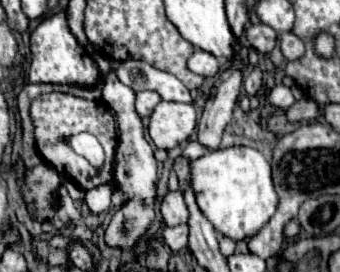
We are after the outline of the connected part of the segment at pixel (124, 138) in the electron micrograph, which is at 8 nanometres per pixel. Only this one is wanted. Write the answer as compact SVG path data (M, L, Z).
M113 70L105 78L103 102L117 114L117 120L119 120L119 146L117 146L115 164L113 164L115 184L117 184L117 188L121 188L125 194L131 196L129 202L111 218L111 224L105 232L105 242L109 246L117 246L117 248L131 248L137 242L137 238L151 226L151 222L155 218L153 200L155 200L155 182L157 182L157 162L153 158L153 150L151 150L149 142L145 140L141 118L133 106L135 92L129 86L121 84L117 80L117 76L113 74Z

